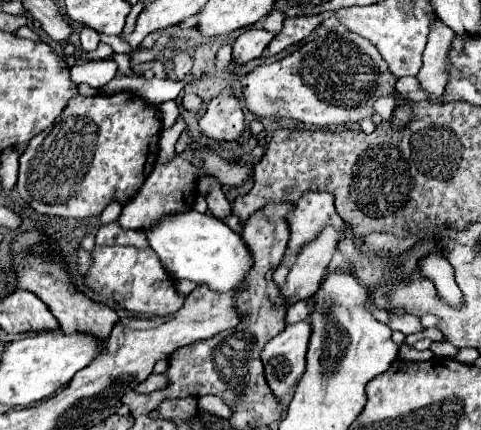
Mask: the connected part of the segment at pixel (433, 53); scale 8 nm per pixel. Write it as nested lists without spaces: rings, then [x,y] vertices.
[[[434,23],[428,45],[424,49],[424,65],[418,71],[418,81],[422,89],[430,95],[440,97],[450,79],[450,43],[454,41],[454,31],[442,23]]]

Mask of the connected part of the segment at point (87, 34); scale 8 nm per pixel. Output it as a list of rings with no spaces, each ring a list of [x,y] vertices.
[[[82,27],[82,33],[80,33],[80,45],[84,49],[84,53],[90,53],[98,47],[100,43],[100,35],[94,31],[94,29],[88,29],[88,27]]]

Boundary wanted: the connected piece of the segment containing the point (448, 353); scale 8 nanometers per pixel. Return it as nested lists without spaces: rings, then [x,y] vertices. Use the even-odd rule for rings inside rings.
[[[447,341],[433,342],[430,346],[430,350],[436,357],[454,358],[457,354],[457,348]]]

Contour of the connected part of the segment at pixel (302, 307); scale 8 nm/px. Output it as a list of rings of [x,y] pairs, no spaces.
[[[296,301],[288,307],[288,313],[286,313],[286,321],[292,325],[296,321],[302,321],[308,317],[308,301]]]

